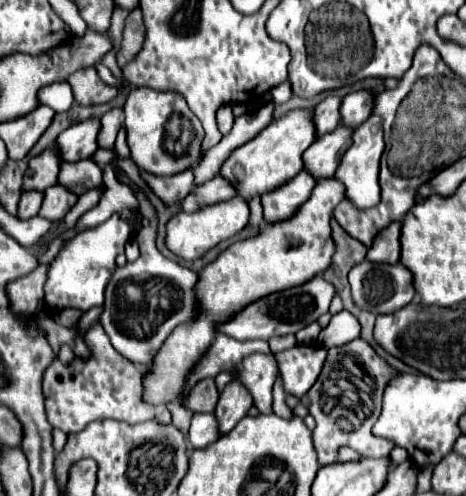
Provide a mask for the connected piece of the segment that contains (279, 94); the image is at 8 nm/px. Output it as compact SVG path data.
M283 81L283 83L279 83L277 87L273 87L273 101L275 103L285 103L285 101L289 101L291 99L291 85L289 85L289 81Z

